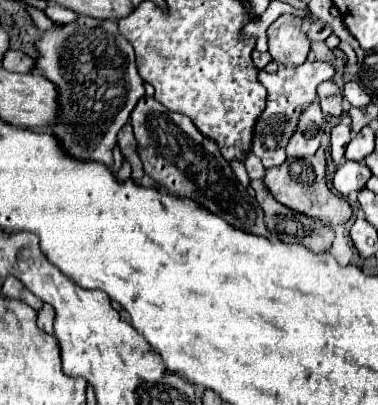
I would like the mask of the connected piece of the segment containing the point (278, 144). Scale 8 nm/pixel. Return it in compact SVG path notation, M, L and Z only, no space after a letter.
M307 61L305 65L299 67L281 65L277 73L267 73L263 69L259 71L259 79L269 95L267 95L267 109L257 121L257 131L251 151L263 161L267 169L277 167L285 161L285 143L289 141L289 135L293 135L293 127L297 125L297 115L301 115L301 107L305 107L305 103L311 103L317 97L317 85L327 79L333 79L333 75L335 67L333 63L327 61Z

